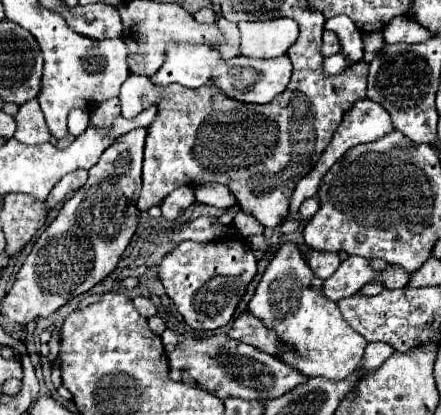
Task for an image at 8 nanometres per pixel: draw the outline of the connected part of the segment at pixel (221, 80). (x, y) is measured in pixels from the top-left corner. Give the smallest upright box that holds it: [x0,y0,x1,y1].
[151,43,291,103]

